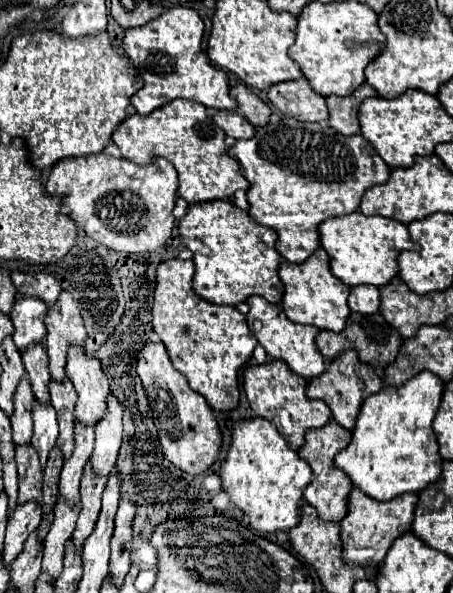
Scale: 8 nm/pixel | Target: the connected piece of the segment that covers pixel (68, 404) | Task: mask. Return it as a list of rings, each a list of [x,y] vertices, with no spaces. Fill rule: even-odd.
[[[51,380],[49,392],[51,392],[51,406],[57,410],[57,422],[59,422],[57,448],[63,452],[63,458],[67,460],[69,454],[73,452],[73,426],[75,426],[77,394],[75,394],[71,382],[59,384],[55,380]]]

